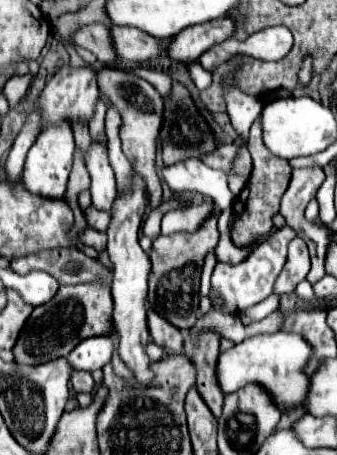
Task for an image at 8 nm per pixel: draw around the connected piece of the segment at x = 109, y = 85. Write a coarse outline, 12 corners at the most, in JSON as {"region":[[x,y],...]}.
{"region":[[98,71],[102,95],[120,111],[122,151],[144,175],[152,207],[162,95],[144,79]]}

